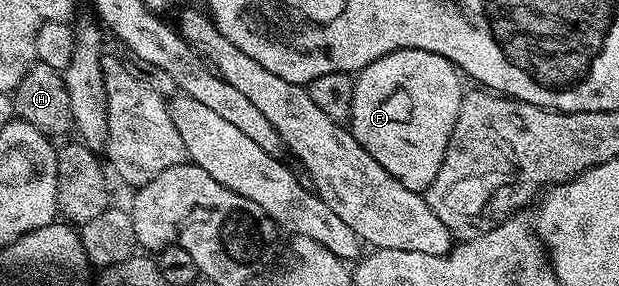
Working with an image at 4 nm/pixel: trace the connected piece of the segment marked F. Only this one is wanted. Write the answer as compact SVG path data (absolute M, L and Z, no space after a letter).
M401 49L373 61L354 80L351 134L405 189L426 192L457 125L465 90L459 68L425 49Z

